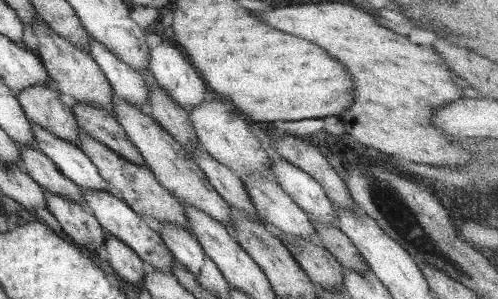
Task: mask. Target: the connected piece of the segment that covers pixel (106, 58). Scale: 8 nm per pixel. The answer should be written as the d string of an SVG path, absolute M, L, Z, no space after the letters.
M88 34L88 45L90 45L89 54L100 66L100 70L106 76L106 80L112 87L114 96L128 101L131 105L144 109L147 103L149 88L141 73L138 73L112 54L104 44L98 42Z

